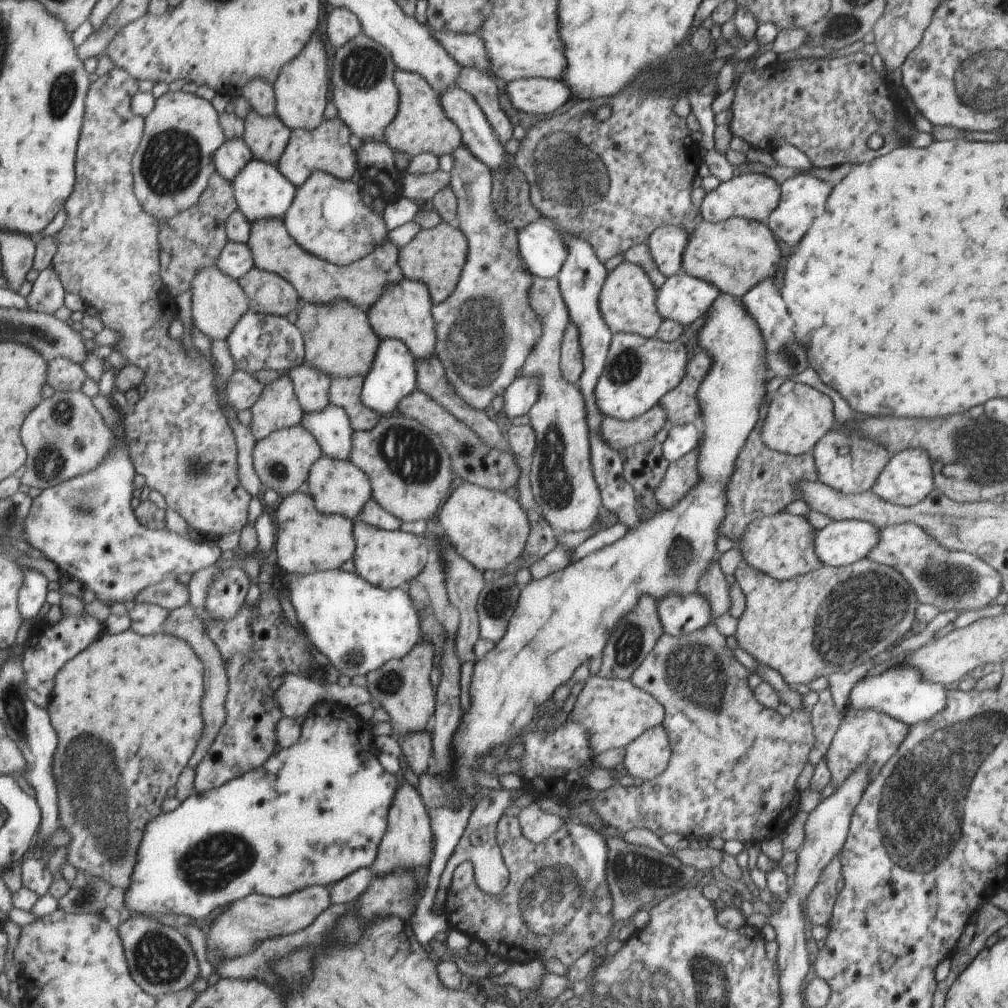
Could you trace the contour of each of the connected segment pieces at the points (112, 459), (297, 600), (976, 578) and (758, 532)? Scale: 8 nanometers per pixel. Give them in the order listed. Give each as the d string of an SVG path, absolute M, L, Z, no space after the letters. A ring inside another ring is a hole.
M126 432L118 433L112 454L96 470L43 491L34 500L24 530L25 542L38 548L47 559L54 561L62 575L80 580L86 588L96 593L100 601L109 606L115 602L130 606L144 588L164 581L178 580L184 574L196 574L208 566L214 566L223 554L217 541L192 540L178 532L172 532L169 528L154 530L138 520L136 508L132 506L138 472L129 447Z
M336 569L333 571L320 571L310 575L298 575L288 578L292 605L297 618L314 640L314 644L330 656L331 662L343 674L354 678L364 676L382 667L388 660L400 660L416 646L420 640L420 618L412 604L408 592L402 588L386 590L377 585L366 582L357 572Z
M916 523L896 524L896 526L884 526L879 528L881 539L878 546L867 556L871 561L878 564L888 565L902 573L914 589L919 604L936 606L941 612L958 612L964 614L968 610L979 610L990 606L988 602L994 600L1000 594L1000 575L992 566L986 564L980 557L964 551L947 550L934 537L930 536L925 529Z
M781 512L756 520L746 528L740 542L736 543L742 552L744 563L769 574L777 581L787 581L803 574L810 574L824 564L814 552L814 538L818 529L802 515Z

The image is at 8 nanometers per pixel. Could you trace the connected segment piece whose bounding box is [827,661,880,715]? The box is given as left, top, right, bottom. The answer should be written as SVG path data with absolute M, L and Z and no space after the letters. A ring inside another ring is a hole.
M870 662L858 665L856 668L851 668L850 672L837 672L832 676L829 676L830 692L834 701L834 706L843 715L846 712L846 706L848 706L848 696L852 692L854 685L862 680L866 674L875 666L880 663Z

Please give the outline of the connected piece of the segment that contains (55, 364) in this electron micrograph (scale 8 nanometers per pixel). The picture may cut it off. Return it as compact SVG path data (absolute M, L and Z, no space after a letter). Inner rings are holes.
M56 358L50 361L49 384L58 391L81 391L84 382L89 378L82 364L68 360L68 358Z

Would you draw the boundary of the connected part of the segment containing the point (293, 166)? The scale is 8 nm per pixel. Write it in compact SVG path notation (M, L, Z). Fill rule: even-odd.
M342 117L325 119L324 124L316 130L298 128L293 130L293 138L280 160L279 168L298 187L304 186L310 176L318 171L328 172L342 180L352 180L356 172L360 171L358 154L353 145L354 138L350 125L346 124Z

